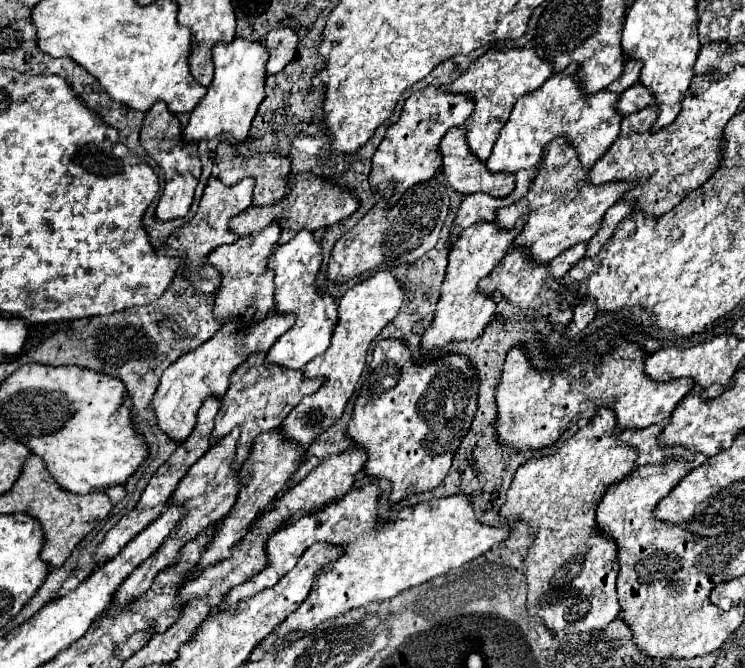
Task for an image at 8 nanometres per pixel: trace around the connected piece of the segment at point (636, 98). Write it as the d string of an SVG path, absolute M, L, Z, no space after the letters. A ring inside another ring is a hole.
M636 82L634 86L630 86L618 100L618 110L628 116L632 112L638 112L646 106L652 104L652 92L648 92L640 82Z

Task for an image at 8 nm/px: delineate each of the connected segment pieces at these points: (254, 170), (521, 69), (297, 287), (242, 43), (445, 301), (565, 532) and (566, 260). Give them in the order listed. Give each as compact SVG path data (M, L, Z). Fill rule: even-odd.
M230 140L220 142L216 150L216 164L218 164L218 178L224 184L236 184L246 176L252 176L256 180L254 188L254 200L252 206L270 206L278 200L282 200L288 192L288 174L290 174L290 156L274 156L274 154L256 154L256 156L242 156L236 152L234 144Z
M490 48L482 58L478 58L470 68L454 80L450 92L472 92L474 94L474 112L468 120L468 146L480 158L486 160L492 154L492 148L500 136L502 126L508 122L508 116L520 96L540 88L554 74L552 62L538 58L532 48Z
M300 230L290 242L280 244L270 254L268 268L276 272L276 296L274 310L276 312L292 312L296 314L296 322L292 330L282 334L276 344L268 350L268 364L280 364L284 368L302 368L312 358L322 354L330 346L330 336L334 326L338 324L338 302L330 294L316 290L316 274L322 266L322 246L316 240L314 232Z
M234 38L230 44L216 44L212 48L214 56L214 80L208 86L206 96L196 104L194 112L190 114L190 122L184 128L184 138L188 142L200 142L200 140L212 140L218 134L232 134L238 142L242 142L248 136L250 124L258 112L260 102L266 96L266 60L268 50L258 40L244 40Z
M528 216L518 218L516 228L512 228L512 230L502 228L494 222L480 222L472 228L468 228L468 232L462 232L460 240L456 240L456 244L452 244L436 318L422 336L424 350L442 348L452 340L474 340L484 332L488 322L494 318L494 310L496 310L496 304L500 302L500 296L498 298L484 296L478 288L478 282L484 276L488 276L492 272L492 268L508 254L514 238L518 236L518 232L522 232L526 220L528 220Z
M598 408L590 424L586 428L580 428L554 454L530 458L518 468L508 490L506 504L500 508L500 514L504 518L526 520L536 530L536 540L524 562L524 574L528 578L526 608L552 632L584 632L604 628L620 612L616 596L616 576L620 572L616 560L616 542L610 540L610 536L598 532L596 524L596 508L604 498L604 492L610 484L624 480L632 472L638 458L638 450L620 442L616 438L616 432L618 424L612 408Z
M576 244L574 248L562 252L560 256L556 256L548 266L550 266L550 272L554 278L562 278L580 258L586 256L586 244Z

